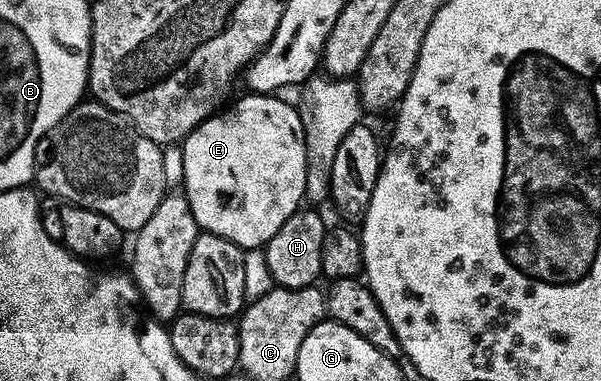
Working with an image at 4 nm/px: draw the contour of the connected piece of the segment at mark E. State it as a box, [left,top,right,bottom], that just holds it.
[180,92,309,248]

